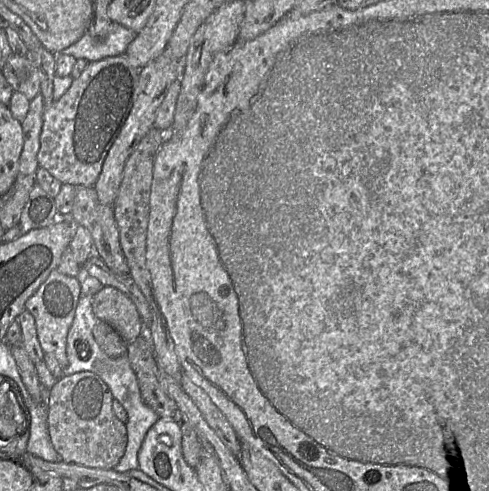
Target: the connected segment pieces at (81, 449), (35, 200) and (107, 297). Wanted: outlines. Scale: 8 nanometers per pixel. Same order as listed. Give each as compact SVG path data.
M83 371L57 380L49 392L47 427L59 459L91 468L114 469L127 445L127 429L113 413L114 397L109 387L93 372Z
M35 183L22 210L18 227L21 235L47 227L58 220L59 212L54 197Z
M105 286L92 297L92 308L98 320L111 325L127 342L144 334L144 323L133 301L112 286Z

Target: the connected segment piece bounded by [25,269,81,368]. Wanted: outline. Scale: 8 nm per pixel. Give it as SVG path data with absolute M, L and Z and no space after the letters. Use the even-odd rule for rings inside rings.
M54 269L37 291L25 302L25 309L35 319L36 331L43 351L54 356L62 368L68 365L67 334L73 322L80 297L81 285L78 279Z

